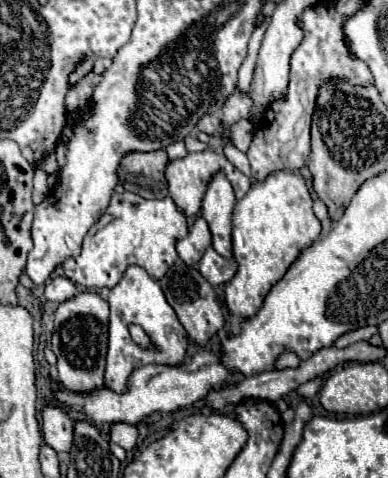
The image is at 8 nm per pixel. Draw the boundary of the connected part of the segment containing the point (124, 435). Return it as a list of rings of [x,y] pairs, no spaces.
[[[119,423],[111,431],[111,441],[117,443],[119,447],[123,447],[125,451],[131,451],[135,447],[135,441],[137,441],[137,429],[135,427],[127,427],[125,423]]]

